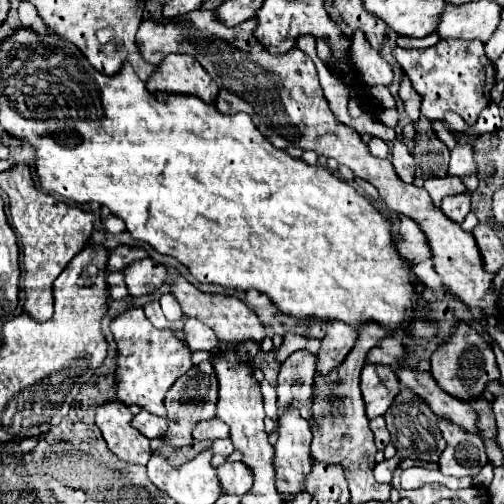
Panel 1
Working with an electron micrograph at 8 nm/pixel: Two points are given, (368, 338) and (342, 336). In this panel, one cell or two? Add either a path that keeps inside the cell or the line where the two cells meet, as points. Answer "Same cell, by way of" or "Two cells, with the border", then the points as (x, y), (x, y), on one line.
Two cells, with the border (325, 374), (336, 370), (345, 360), (349, 351), (355, 346), (358, 339), (357, 329)

